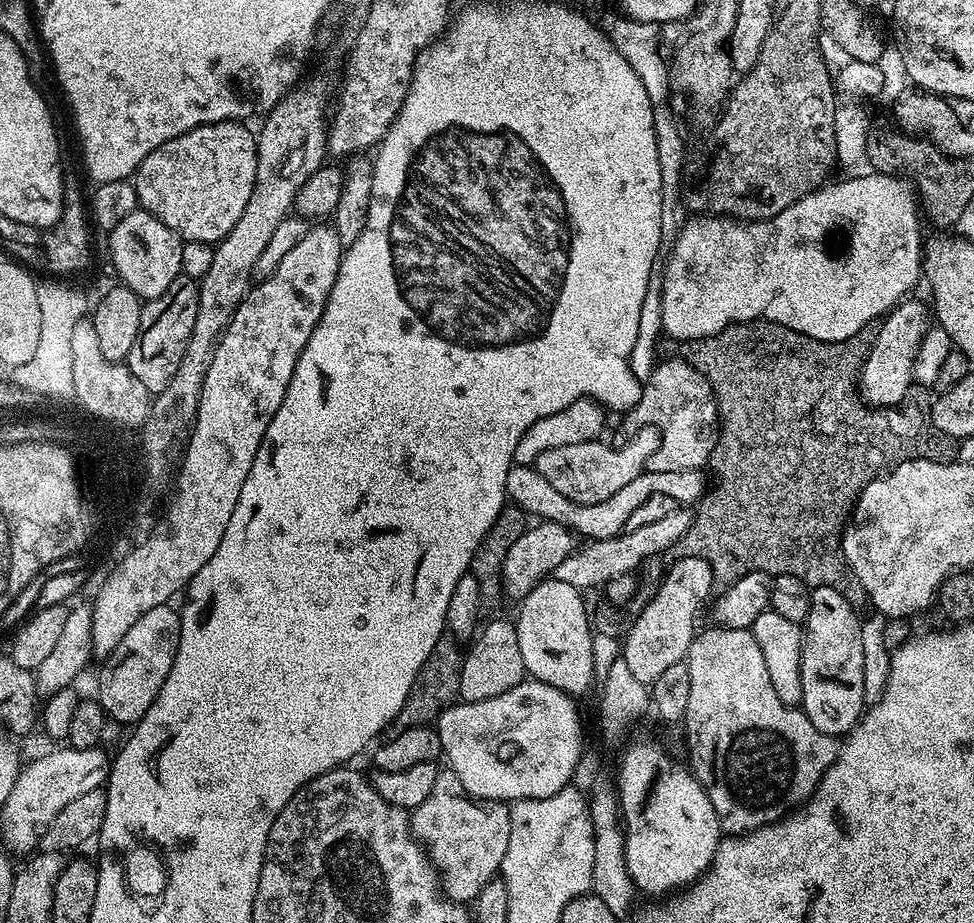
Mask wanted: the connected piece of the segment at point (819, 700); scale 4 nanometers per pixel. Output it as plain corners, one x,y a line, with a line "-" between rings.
823,584
820,588
812,588
812,609
806,621
806,635
804,638
804,657
802,658
802,694
804,695
802,701
802,710
810,718
810,722
814,722
814,726
822,734
827,736
835,736
837,738
843,737
845,734
852,731
857,724
860,723
860,717
866,708
866,701
864,699
864,655
862,654
862,630
860,625
862,623
861,617
856,617
856,612
852,609
852,604
843,596
839,587
831,584

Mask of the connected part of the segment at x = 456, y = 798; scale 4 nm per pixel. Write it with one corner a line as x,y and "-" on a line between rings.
450,770
437,771
434,786
426,800
411,809
410,827
412,835
422,845
430,861
443,895
456,904
475,901
476,895
500,872
500,863
504,860
506,846
510,842
510,808
507,803
498,800
481,800
468,795
458,778

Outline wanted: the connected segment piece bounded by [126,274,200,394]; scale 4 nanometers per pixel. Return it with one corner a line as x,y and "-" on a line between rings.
178,275
170,286
158,298
147,301
141,310
141,328
137,340
130,350
126,363
128,369
146,386
150,394
166,390
170,378
174,378
174,370
182,362
190,336
194,330
194,322
198,318
198,298
200,285
197,280
186,275

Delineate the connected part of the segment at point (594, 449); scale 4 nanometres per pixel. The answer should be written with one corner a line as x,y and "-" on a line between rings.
654,424
637,427
636,437
621,448
611,448
599,439
578,442
574,445
557,446
542,450
534,467
558,494
579,504
601,504
610,494
618,494
626,482
645,471
650,454
660,449
660,430

